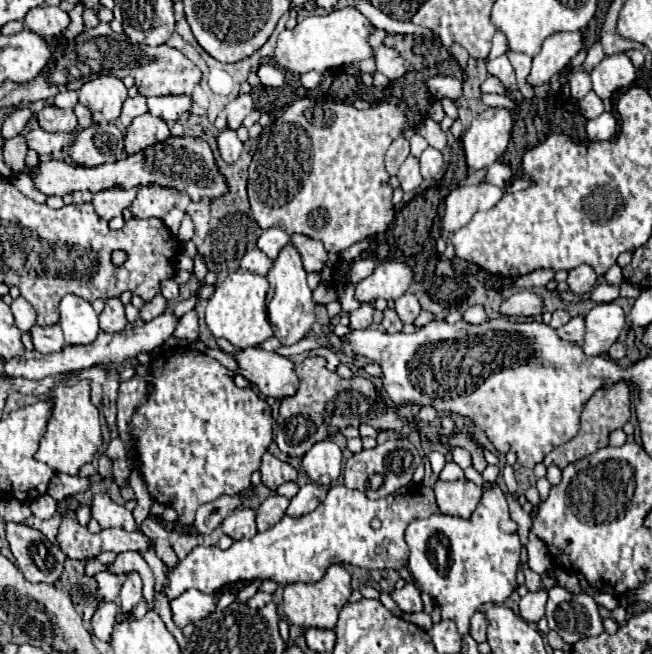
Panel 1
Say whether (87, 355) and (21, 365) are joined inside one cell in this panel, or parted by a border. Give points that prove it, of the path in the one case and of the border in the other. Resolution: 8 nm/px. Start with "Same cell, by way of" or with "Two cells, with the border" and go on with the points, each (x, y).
Same cell, by way of (53, 365)

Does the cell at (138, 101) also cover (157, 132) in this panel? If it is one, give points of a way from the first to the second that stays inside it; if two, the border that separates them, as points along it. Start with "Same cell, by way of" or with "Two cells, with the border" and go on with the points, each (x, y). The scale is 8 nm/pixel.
Two cells, with the border (127, 127), (131, 125), (133, 118), (136, 118), (141, 114), (148, 113)

